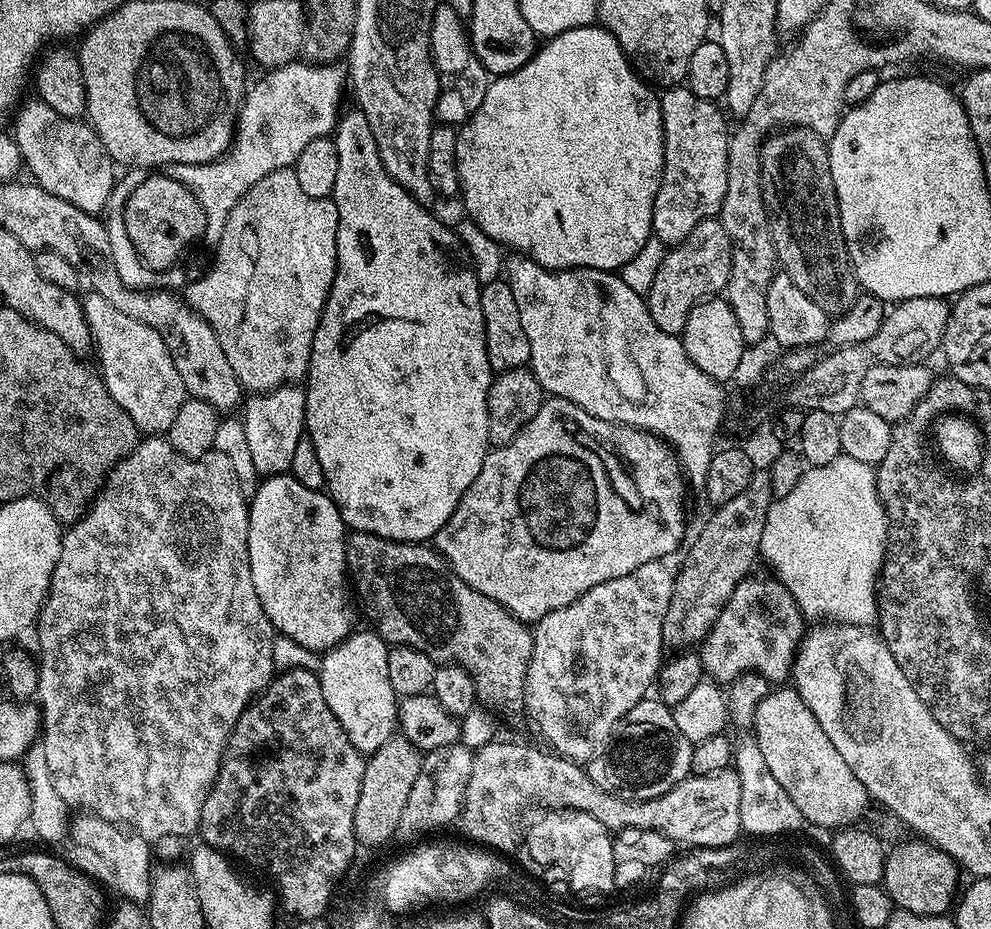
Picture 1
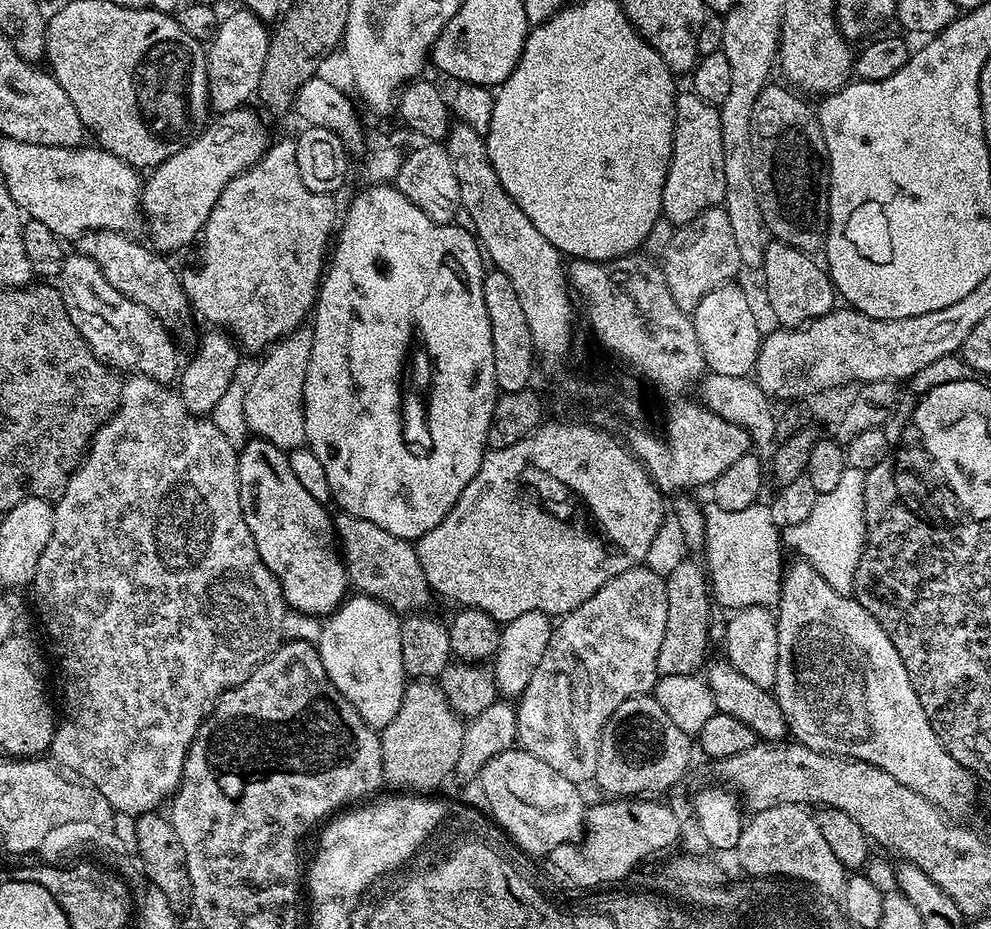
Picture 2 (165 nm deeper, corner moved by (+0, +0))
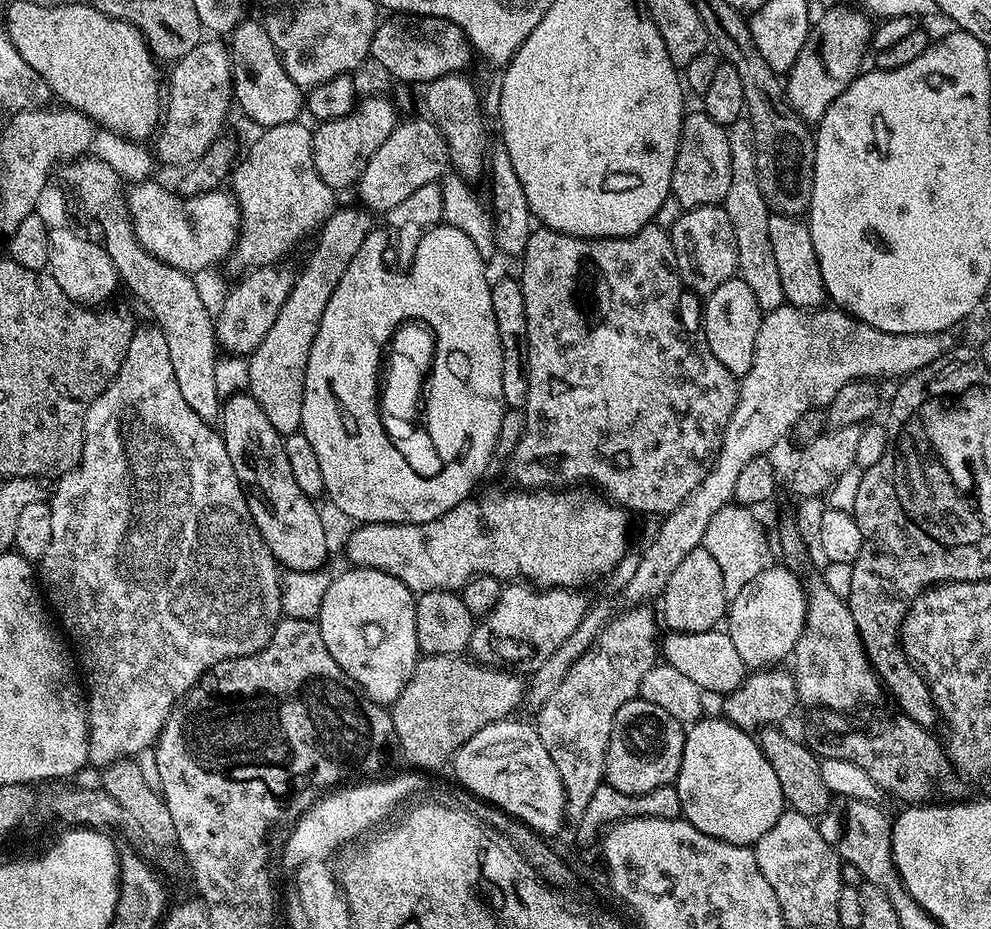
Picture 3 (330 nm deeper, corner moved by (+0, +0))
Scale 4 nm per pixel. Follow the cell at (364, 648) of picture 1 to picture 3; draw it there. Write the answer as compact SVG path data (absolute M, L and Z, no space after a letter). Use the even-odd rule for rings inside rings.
M355 566L344 572L333 575L330 586L326 590L326 598L322 598L322 610L318 617L322 642L326 642L326 650L334 654L334 662L346 670L350 678L376 704L391 706L402 694L410 674L422 653L418 646L416 630L416 596L398 578L386 574L377 568L358 568Z

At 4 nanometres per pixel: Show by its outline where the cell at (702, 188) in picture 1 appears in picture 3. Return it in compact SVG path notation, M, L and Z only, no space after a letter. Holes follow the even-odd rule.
M703 110L689 111L684 118L684 125L680 131L680 145L672 171L671 195L678 198L678 202L684 209L701 208L711 204L723 205L726 198L726 190L730 190L730 142L728 141L727 127L714 118L710 118Z

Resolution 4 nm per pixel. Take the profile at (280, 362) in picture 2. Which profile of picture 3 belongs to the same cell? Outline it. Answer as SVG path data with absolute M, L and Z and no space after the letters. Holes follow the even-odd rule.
M340 206L330 214L330 218L326 218L326 222L318 229L320 241L316 244L312 261L293 283L274 326L270 326L270 331L266 333L266 338L262 338L259 346L247 357L247 391L258 402L258 406L262 406L266 418L270 418L270 426L274 426L274 430L278 430L283 437L293 436L300 431L306 362L310 362L310 346L326 310L326 302L330 302L330 294L334 294L334 286L338 286L342 274L346 274L346 266L354 262L354 254L362 250L362 242L366 242L366 238L374 230L372 219L373 213L363 206Z

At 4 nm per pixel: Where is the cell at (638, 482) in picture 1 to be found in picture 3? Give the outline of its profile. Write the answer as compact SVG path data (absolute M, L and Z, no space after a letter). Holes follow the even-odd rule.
M512 490L516 492L484 492L481 491L475 498L469 498L458 502L446 514L442 514L438 519L431 520L425 524L360 524L348 536L348 564L358 568L377 568L402 582L414 594L421 592L456 592L464 587L466 581L473 576L493 576L502 582L527 582L540 588L574 588L583 589L583 584L588 584L591 580L603 577L618 566L618 562L628 551L628 516L629 513L618 504L613 504L607 499L584 496L580 492L572 492L567 496L564 492L552 492L556 490Z

